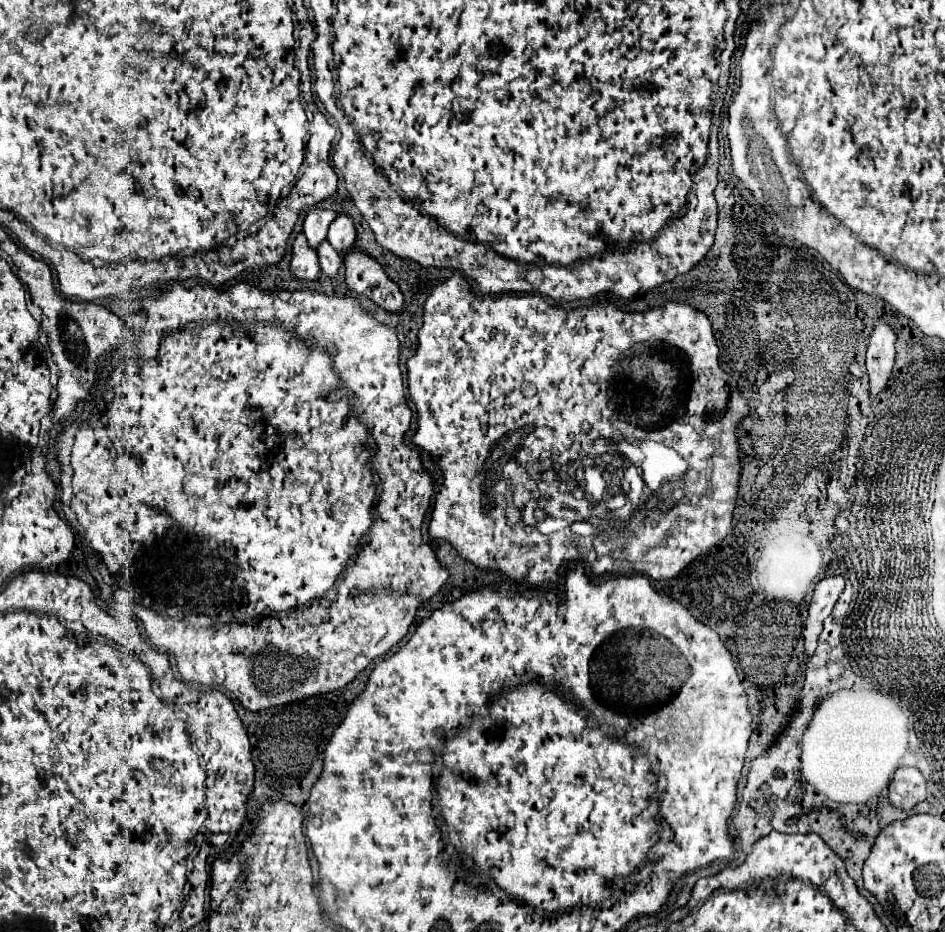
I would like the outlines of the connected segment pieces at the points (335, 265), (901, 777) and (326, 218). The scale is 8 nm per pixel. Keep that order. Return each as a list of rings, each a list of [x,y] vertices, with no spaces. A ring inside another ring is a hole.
[[[329,243],[321,245],[321,249],[317,249],[317,255],[319,255],[321,273],[323,273],[325,277],[331,277],[331,279],[333,279],[333,277],[337,275],[337,271],[339,271],[341,263],[343,263],[341,255],[339,255],[335,249],[331,249]]]
[[[913,767],[897,769],[889,785],[889,801],[897,809],[909,811],[923,799],[925,799],[925,777],[921,775],[921,771]]]
[[[313,209],[307,213],[303,223],[303,233],[311,249],[317,249],[327,239],[327,229],[337,215],[327,209]]]

